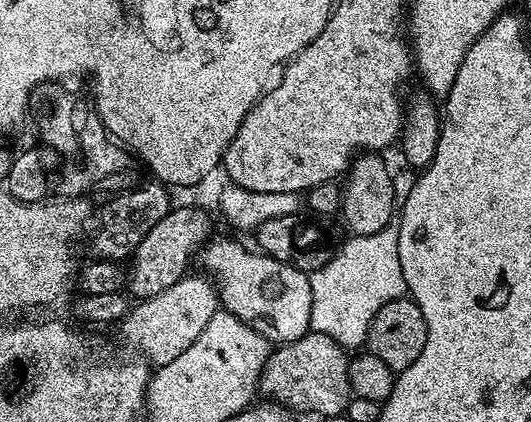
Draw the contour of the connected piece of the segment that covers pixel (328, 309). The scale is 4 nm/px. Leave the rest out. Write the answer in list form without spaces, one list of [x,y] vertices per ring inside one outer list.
[[[389,225],[378,233],[369,235],[352,235],[344,244],[339,244],[332,260],[319,271],[311,272],[312,280],[312,326],[311,330],[326,333],[326,337],[334,337],[345,349],[363,348],[368,342],[368,330],[374,317],[386,305],[395,299],[405,298],[408,282],[402,275],[402,261],[398,257],[399,226]]]

